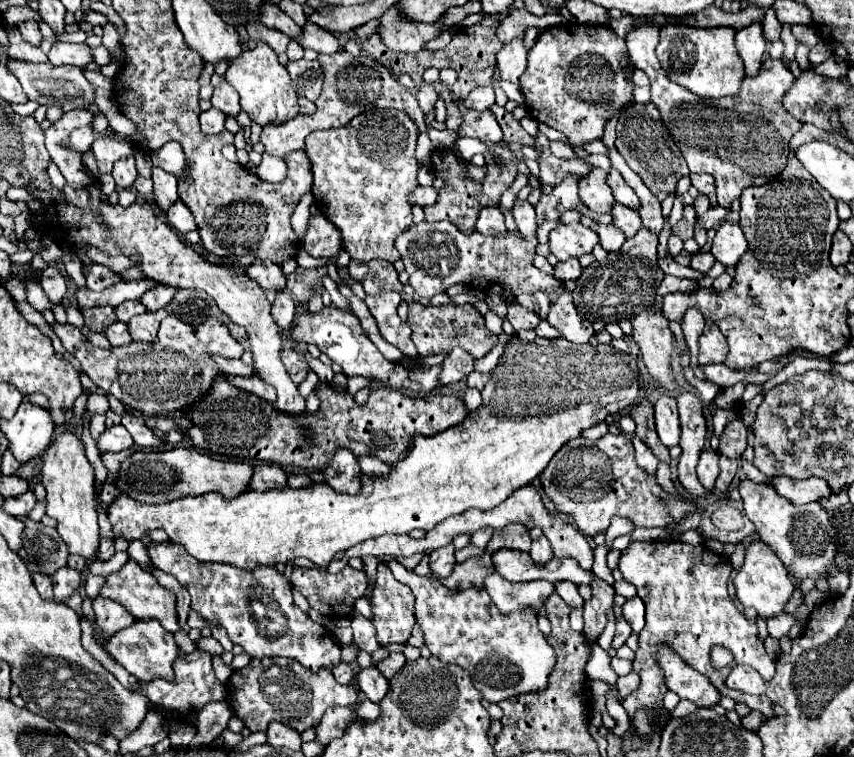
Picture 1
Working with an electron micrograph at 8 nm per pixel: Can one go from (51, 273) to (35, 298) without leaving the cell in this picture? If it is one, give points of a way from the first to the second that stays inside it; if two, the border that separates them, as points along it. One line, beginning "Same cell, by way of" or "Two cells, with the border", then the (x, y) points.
Two cells, with the border (35, 278), (54, 306)

